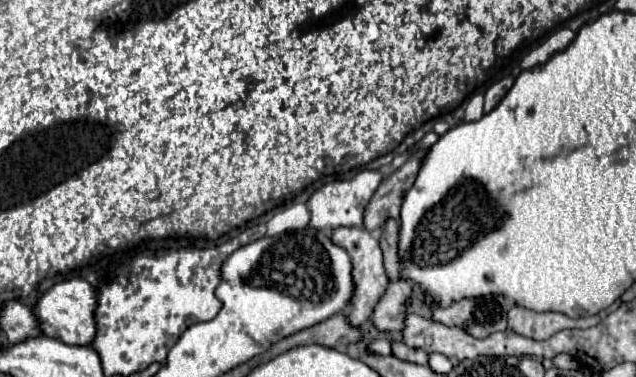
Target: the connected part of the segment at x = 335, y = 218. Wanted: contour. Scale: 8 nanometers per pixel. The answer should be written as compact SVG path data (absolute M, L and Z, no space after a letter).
M359 171L355 177L351 179L335 179L331 183L325 183L323 187L319 187L307 201L307 209L311 211L311 221L309 227L315 229L335 229L335 227L361 227L363 225L363 209L369 203L371 195L375 193L375 189L379 187L383 175L379 171Z

